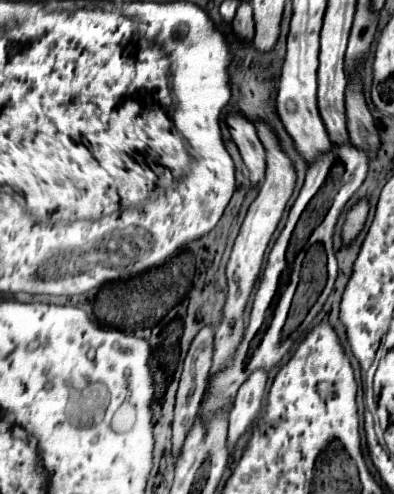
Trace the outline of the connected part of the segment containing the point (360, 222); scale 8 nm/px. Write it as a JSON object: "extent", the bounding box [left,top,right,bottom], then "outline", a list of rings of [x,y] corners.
{"extent":[342,196,370,246],"outline":[[[362,196],[346,214],[344,226],[342,226],[342,246],[350,246],[358,234],[364,228],[364,222],[368,218],[368,210],[370,210],[370,198]]]}

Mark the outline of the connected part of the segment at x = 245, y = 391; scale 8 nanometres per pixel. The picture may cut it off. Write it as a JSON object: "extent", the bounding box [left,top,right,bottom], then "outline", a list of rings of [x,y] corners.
{"extent":[228,368,268,448],"outline":[[[258,368],[240,386],[240,390],[236,394],[234,408],[230,412],[230,430],[228,430],[228,446],[230,448],[244,434],[244,430],[254,424],[256,414],[260,412],[260,406],[262,406],[262,396],[264,396],[266,380],[268,380],[266,370]]]}

